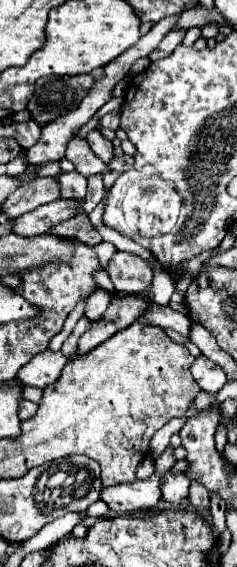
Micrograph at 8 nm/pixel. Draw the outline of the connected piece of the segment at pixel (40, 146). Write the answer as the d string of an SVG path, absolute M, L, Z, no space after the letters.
M166 17L166 19L158 21L158 23L150 29L150 33L146 33L146 35L142 37L142 41L138 41L138 45L130 47L126 53L122 53L122 57L116 57L114 61L110 61L110 65L104 67L104 73L106 73L106 75L104 75L104 77L98 81L98 85L94 85L94 89L92 89L92 91L82 99L82 103L78 105L78 109L74 109L72 113L62 115L62 117L50 121L48 125L44 125L38 143L36 143L34 147L28 149L28 163L30 163L30 165L44 165L46 161L60 161L60 159L64 157L66 143L68 143L70 135L78 133L78 129L80 129L82 125L86 125L86 123L94 117L94 113L96 113L96 111L98 111L106 101L110 101L114 85L116 85L116 83L118 83L118 81L120 81L128 71L130 71L130 67L132 67L134 61L138 61L140 57L148 57L148 55L158 47L158 43L162 41L162 37L164 37L168 31L174 29L174 21L178 21L178 17Z

